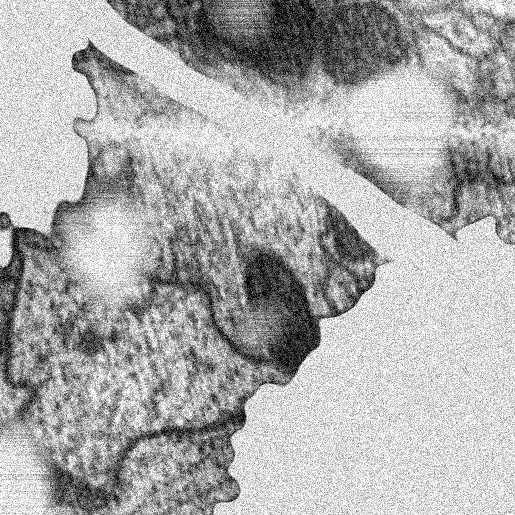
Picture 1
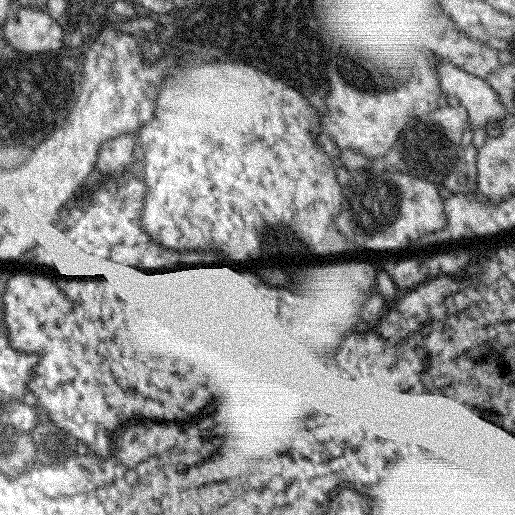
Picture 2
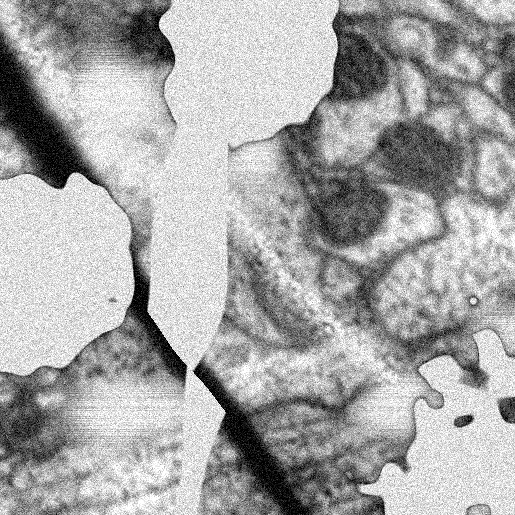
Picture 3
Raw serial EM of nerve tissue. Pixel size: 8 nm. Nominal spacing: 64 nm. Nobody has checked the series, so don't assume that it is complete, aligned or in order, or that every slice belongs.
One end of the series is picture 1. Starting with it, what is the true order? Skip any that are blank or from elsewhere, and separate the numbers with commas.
1, 2, 3

